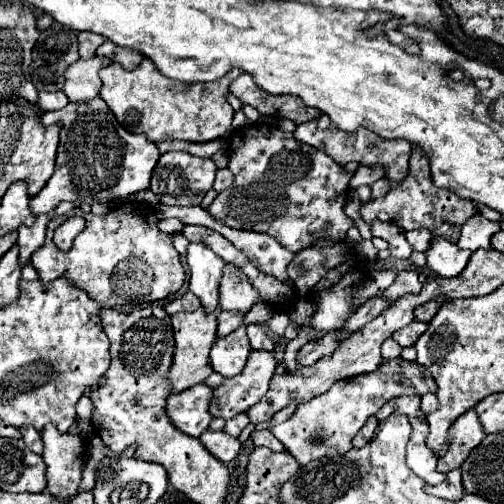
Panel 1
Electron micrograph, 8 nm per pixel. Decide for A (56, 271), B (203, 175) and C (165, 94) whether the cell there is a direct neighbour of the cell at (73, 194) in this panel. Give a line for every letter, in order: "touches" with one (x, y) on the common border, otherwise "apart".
A: touches (121, 201)
B: touches (152, 170)
C: touches (122, 125)

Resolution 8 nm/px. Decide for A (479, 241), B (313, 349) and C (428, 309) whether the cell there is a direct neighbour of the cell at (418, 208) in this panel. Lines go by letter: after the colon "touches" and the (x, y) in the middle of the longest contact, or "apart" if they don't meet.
A: touches (464, 223)
B: apart
C: apart

